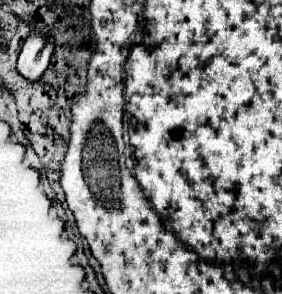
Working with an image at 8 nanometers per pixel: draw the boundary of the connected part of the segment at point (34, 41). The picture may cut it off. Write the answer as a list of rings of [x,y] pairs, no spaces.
[[[32,30],[18,56],[18,72],[26,80],[32,80],[32,82],[38,80],[48,68],[52,54],[54,54],[52,40],[48,40],[48,36],[44,36],[42,32]]]

